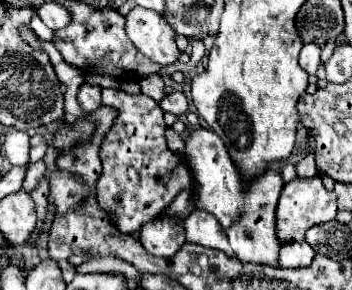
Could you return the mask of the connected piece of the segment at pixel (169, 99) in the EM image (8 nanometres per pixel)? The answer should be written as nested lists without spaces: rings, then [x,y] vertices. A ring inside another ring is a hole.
[[[174,91],[170,95],[166,95],[162,101],[160,101],[160,107],[162,111],[168,111],[168,113],[174,113],[174,115],[184,115],[188,111],[188,101],[186,101],[186,95],[180,93],[180,91]]]

